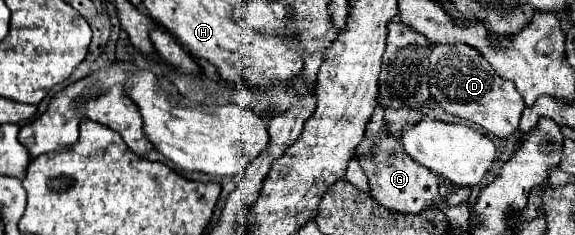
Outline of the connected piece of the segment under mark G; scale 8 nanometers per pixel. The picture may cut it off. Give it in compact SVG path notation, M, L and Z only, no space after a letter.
M378 105L374 115L368 121L366 127L366 137L362 143L356 147L356 159L358 160L368 181L372 187L374 199L392 211L398 213L424 213L430 207L440 205L440 191L438 191L438 175L432 173L430 169L418 165L412 157L406 155L402 145L396 139L390 139L388 127L384 121L384 109Z

